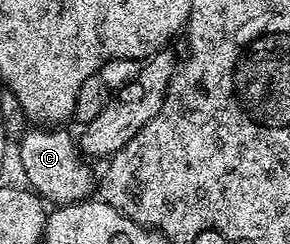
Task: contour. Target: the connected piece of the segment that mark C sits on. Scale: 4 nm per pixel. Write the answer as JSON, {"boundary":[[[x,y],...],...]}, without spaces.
{"boundary":[[[30,128],[22,135],[18,146],[18,162],[26,173],[29,189],[55,207],[71,206],[74,202],[85,202],[95,193],[96,178],[80,157],[76,142],[70,139],[66,128]]]}

